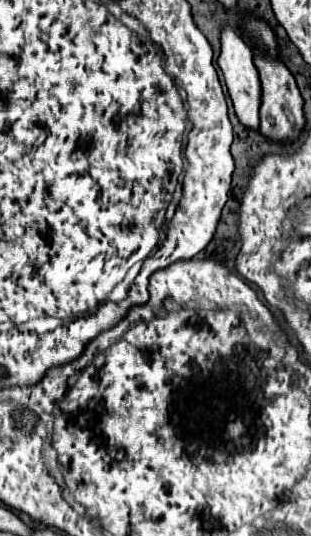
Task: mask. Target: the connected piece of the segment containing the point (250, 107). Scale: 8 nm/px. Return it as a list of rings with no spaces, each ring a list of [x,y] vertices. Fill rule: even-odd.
[[[224,26],[224,30],[222,30],[222,52],[218,58],[218,66],[222,68],[222,74],[224,74],[224,80],[228,86],[228,94],[232,98],[234,112],[236,112],[240,124],[248,130],[258,130],[260,128],[258,110],[260,110],[260,100],[262,100],[260,76],[258,76],[258,70],[256,70],[254,60],[252,60],[252,50],[246,46],[246,42],[230,26]]]

